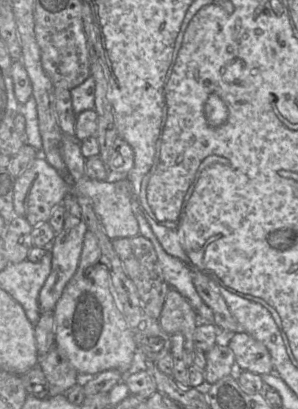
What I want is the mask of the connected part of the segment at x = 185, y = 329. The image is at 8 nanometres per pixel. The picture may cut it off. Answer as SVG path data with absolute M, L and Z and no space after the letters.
M173 288L166 295L158 321L170 336L175 333L183 335L186 354L194 350L194 333L199 319L187 299Z

